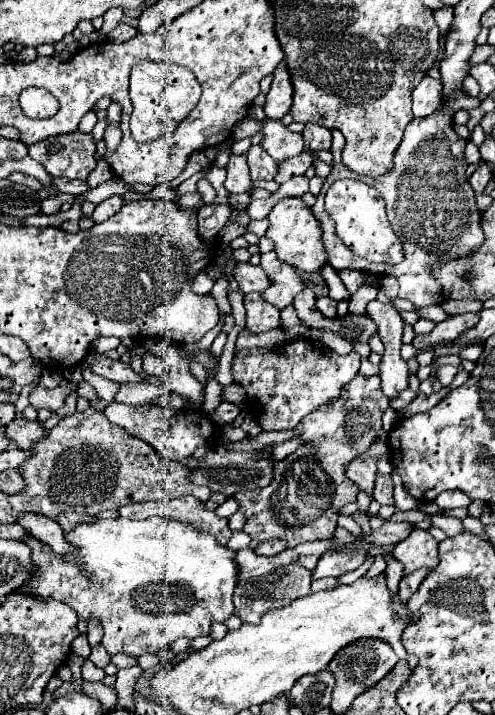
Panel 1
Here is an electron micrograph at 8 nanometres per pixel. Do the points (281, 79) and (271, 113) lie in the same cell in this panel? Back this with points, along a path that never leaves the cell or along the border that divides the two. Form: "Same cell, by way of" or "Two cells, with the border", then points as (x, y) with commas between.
Same cell, by way of (280, 97)

